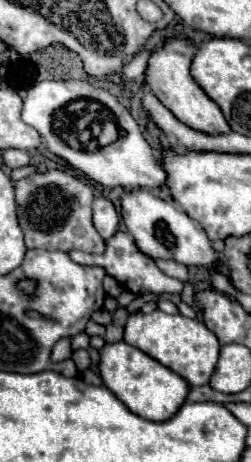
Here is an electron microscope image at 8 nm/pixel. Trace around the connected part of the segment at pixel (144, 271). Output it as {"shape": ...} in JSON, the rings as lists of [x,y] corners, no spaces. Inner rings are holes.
{"shape":[[[117,232],[113,234],[109,240],[107,240],[107,248],[103,254],[85,254],[85,252],[69,252],[71,260],[77,262],[77,264],[85,264],[85,266],[103,266],[107,270],[109,276],[113,276],[123,288],[131,290],[133,294],[179,294],[183,290],[183,284],[181,286],[175,286],[173,282],[179,282],[177,278],[171,278],[167,274],[163,274],[157,264],[145,256],[133,242],[131,234],[127,232]]]}

